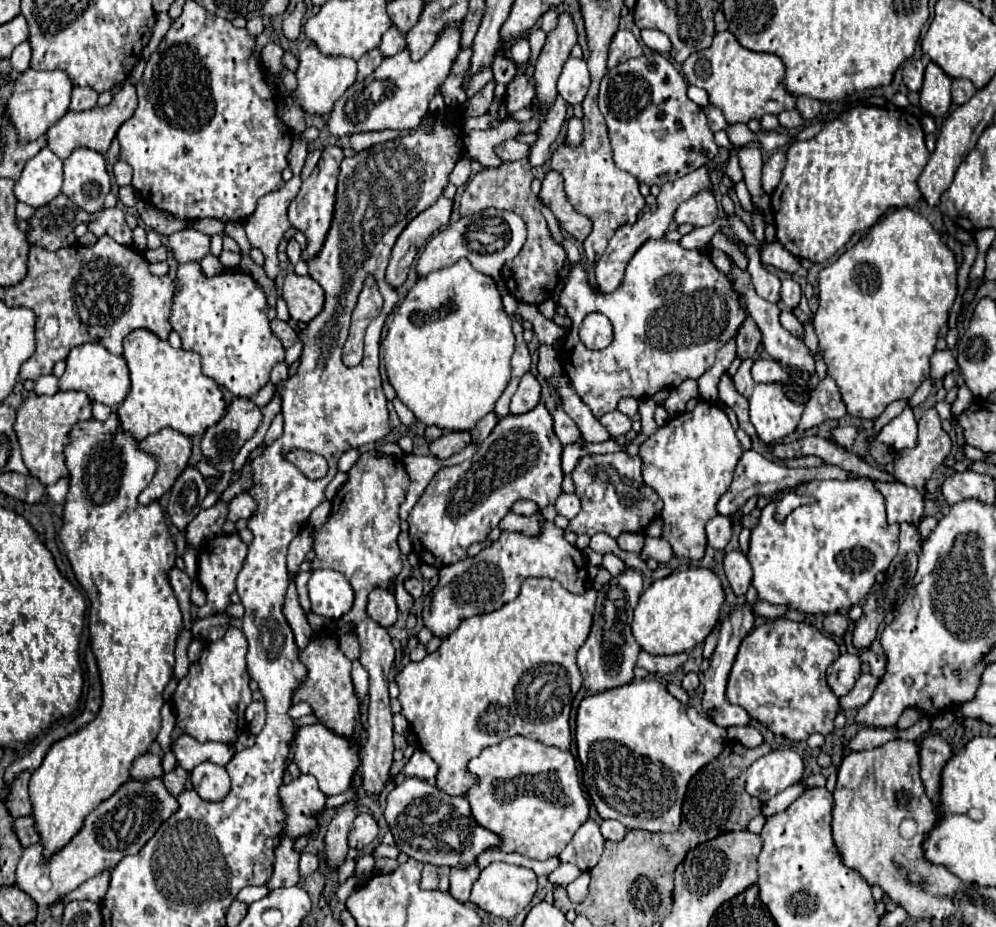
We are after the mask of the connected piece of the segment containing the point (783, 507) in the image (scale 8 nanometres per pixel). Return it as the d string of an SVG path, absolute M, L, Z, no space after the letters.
M795 492L785 494L785 496L781 496L781 498L779 498L779 504L777 504L777 518L779 518L779 520L783 520L791 510L795 510L795 508L797 508L797 506L801 506L801 504L809 504L809 502L813 502L813 498L797 496Z

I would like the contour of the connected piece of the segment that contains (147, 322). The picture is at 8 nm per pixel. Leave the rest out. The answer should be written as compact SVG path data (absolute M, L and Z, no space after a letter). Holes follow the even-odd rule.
M109 236L99 238L93 246L73 244L69 248L61 248L55 252L49 252L41 246L31 246L27 268L29 272L19 284L5 288L7 306L27 306L37 316L37 332L35 332L37 350L21 366L21 372L19 372L21 380L37 380L43 374L51 374L55 362L67 358L69 348L85 342L101 342L113 354L123 354L123 338L135 328L147 328L153 334L157 334L161 340L167 340L171 332L169 314L173 306L173 294L177 292L175 282L169 276L153 276L149 272L149 262L139 250L131 246L121 246ZM49 316L57 318L59 322L59 334L55 336L55 340L47 340L43 334L43 326Z

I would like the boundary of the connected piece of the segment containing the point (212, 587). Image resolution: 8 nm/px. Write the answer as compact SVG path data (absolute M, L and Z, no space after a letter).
M219 534L217 538L211 538L209 542L205 542L205 546L199 552L197 564L199 564L199 582L201 586L205 586L207 592L207 602L205 606L199 608L199 618L211 616L211 614L219 614L225 612L231 606L229 596L235 592L235 578L245 562L245 554L249 552L249 546L239 538L239 534Z

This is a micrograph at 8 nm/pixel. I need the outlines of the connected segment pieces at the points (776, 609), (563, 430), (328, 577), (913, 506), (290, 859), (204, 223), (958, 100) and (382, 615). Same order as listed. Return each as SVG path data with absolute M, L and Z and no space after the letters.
M753 588L747 592L747 602L749 602L749 606L753 608L753 612L755 612L757 616L767 618L767 620L773 620L779 616L783 616L788 610L787 606L772 605L769 604L769 602L759 602L757 592L755 592Z
M557 406L551 416L553 416L553 430L555 430L555 434L557 434L557 438L561 440L563 446L579 440L581 434L579 434L575 422L565 414L565 410L561 406Z
M319 568L309 578L311 610L319 616L339 620L353 606L353 588L347 578L331 568Z
M873 480L877 490L883 494L887 504L887 520L889 524L903 524L903 522L919 522L923 516L925 500L915 490L901 482L881 482Z
M285 836L275 852L275 870L267 884L269 892L277 888L285 888L285 886L297 886L301 882L299 856L301 852L295 848L295 838Z
M203 218L203 220L195 220L191 222L191 228L203 232L203 234L209 234L209 236L215 236L219 232L225 230L225 222L221 220L215 220L215 218Z
M953 80L953 86L951 86L951 96L953 96L953 102L957 106L969 102L969 98L975 94L975 86L969 82L969 80Z
M389 582L385 588L375 588L369 594L367 614L377 620L381 626L389 628L397 620L397 604L395 604L395 582Z

